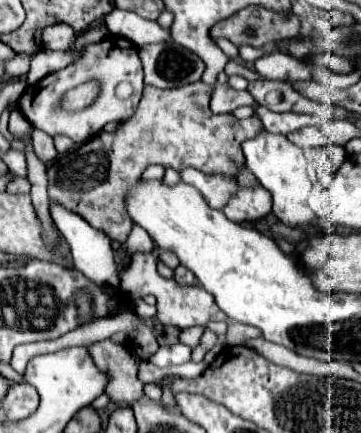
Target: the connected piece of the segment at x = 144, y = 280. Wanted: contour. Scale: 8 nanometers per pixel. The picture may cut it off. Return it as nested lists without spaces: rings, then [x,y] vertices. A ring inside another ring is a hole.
[[[154,249],[154,253],[146,255],[146,257],[132,257],[130,259],[130,267],[126,267],[126,271],[120,275],[120,285],[122,285],[122,293],[126,297],[144,297],[144,295],[154,295],[158,299],[156,309],[158,309],[158,321],[162,325],[176,325],[176,327],[206,327],[210,321],[228,321],[226,313],[218,309],[218,305],[214,303],[214,297],[198,287],[178,287],[172,279],[164,279],[156,273],[156,263],[158,263],[158,249]]]

